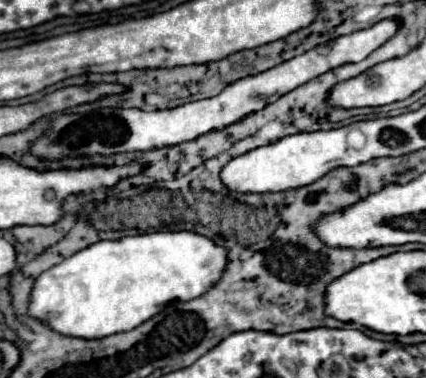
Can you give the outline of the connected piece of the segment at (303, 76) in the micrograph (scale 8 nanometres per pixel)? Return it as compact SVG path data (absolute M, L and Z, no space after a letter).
M384 18L376 22L374 26L366 30L352 32L348 36L336 38L334 42L316 46L314 50L308 50L306 54L300 54L292 60L286 60L262 74L240 78L238 82L232 82L226 86L218 96L182 104L178 108L170 110L156 110L156 112L144 112L144 110L124 110L124 108L100 108L88 114L62 114L58 120L54 120L52 128L44 132L42 138L38 138L32 146L32 154L46 158L46 160L58 160L64 156L92 156L92 154L116 154L116 152L138 152L138 150L150 150L150 148L162 148L162 146L174 146L180 142L194 140L200 134L206 134L210 130L224 128L228 124L234 124L242 120L244 116L262 110L264 106L276 102L280 96L288 94L290 90L306 84L308 80L334 70L344 64L362 62L368 58L378 46L386 44L394 34L398 32L398 22L394 18Z

